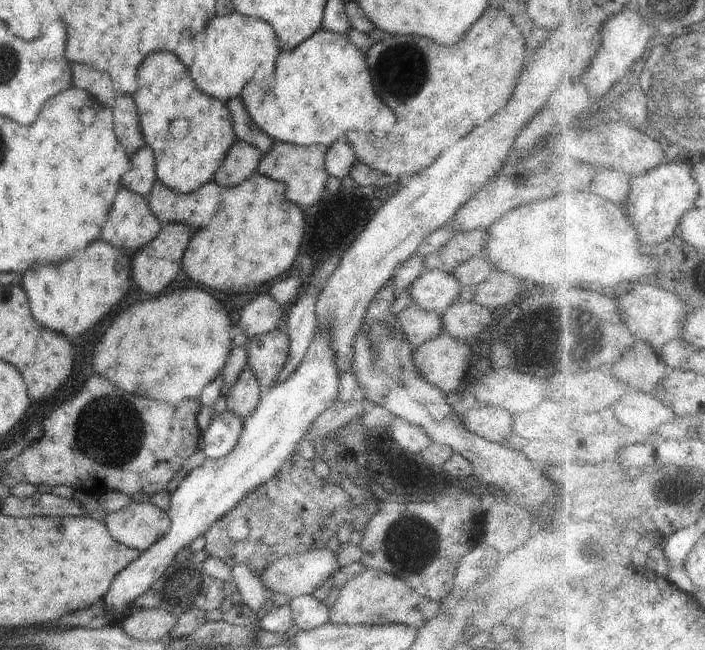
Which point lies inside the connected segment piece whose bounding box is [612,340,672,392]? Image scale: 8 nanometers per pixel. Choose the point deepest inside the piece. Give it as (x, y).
(644, 367)

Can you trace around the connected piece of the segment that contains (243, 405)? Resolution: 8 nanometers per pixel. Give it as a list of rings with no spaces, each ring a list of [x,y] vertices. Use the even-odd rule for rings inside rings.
[[[244,367],[225,397],[227,410],[238,415],[242,420],[255,409],[260,400],[260,387],[250,368]]]

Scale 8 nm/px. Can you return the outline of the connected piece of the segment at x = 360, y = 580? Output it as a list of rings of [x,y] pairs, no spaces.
[[[366,569],[348,580],[338,592],[338,598],[329,608],[328,622],[335,625],[379,625],[382,623],[402,623],[414,625],[417,630],[427,620],[441,611],[439,602],[429,601],[420,596],[401,578],[378,569]]]

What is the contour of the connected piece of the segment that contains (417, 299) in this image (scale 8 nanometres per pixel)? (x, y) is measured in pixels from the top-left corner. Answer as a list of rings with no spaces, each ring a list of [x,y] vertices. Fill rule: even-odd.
[[[432,269],[416,278],[407,291],[412,303],[422,310],[440,314],[456,302],[461,289],[462,286],[450,273]]]

